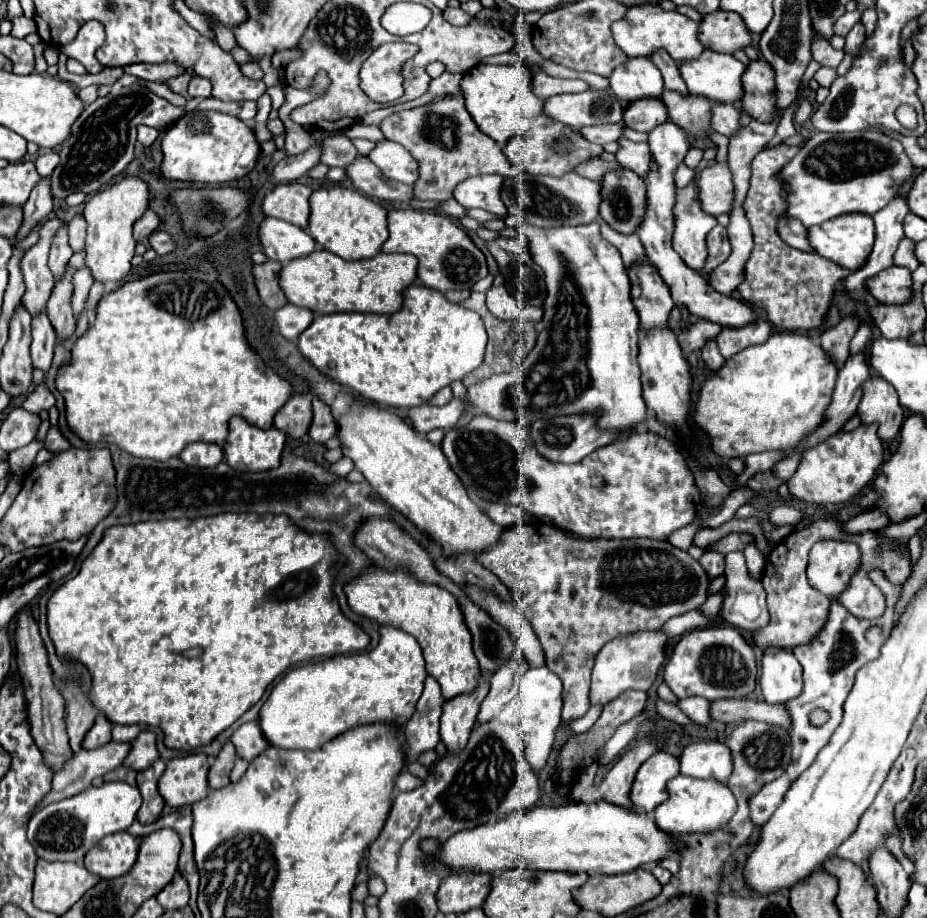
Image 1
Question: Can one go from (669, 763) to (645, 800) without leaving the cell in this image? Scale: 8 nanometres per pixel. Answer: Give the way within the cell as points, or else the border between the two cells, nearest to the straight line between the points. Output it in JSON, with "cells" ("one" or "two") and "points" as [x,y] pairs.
{"cells":"one","points":[[655,782]]}

